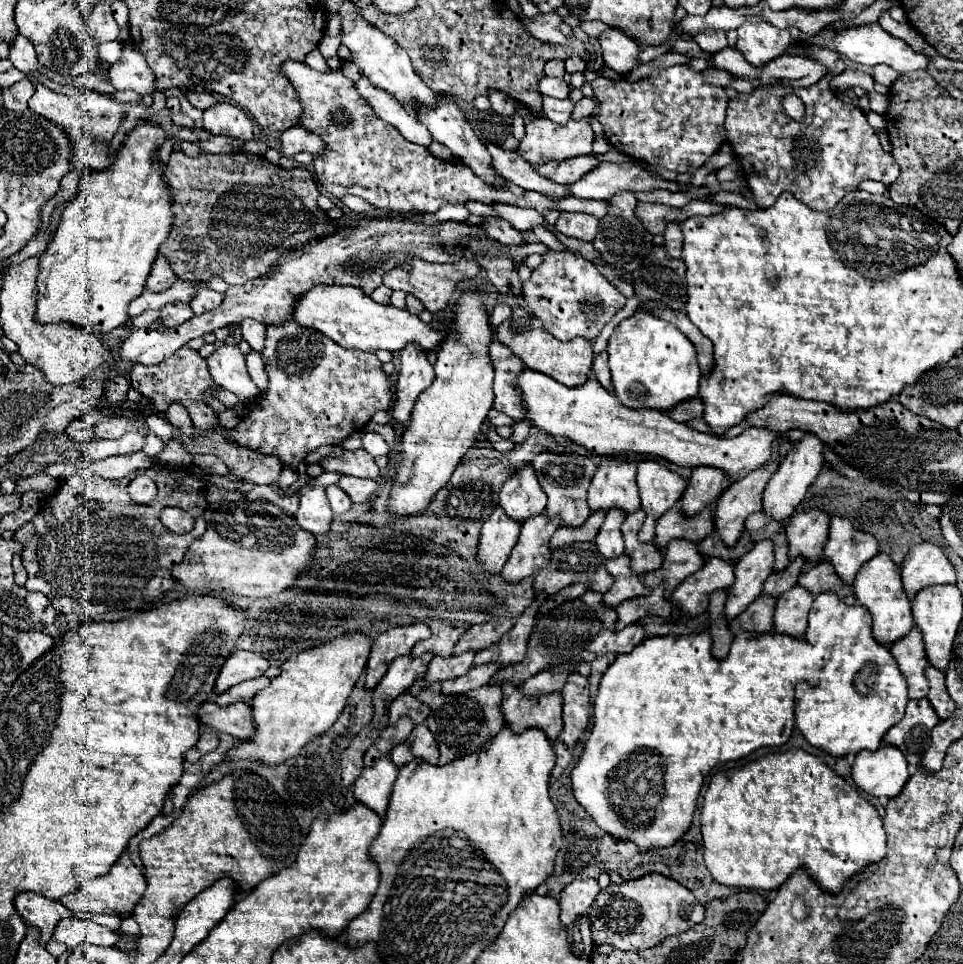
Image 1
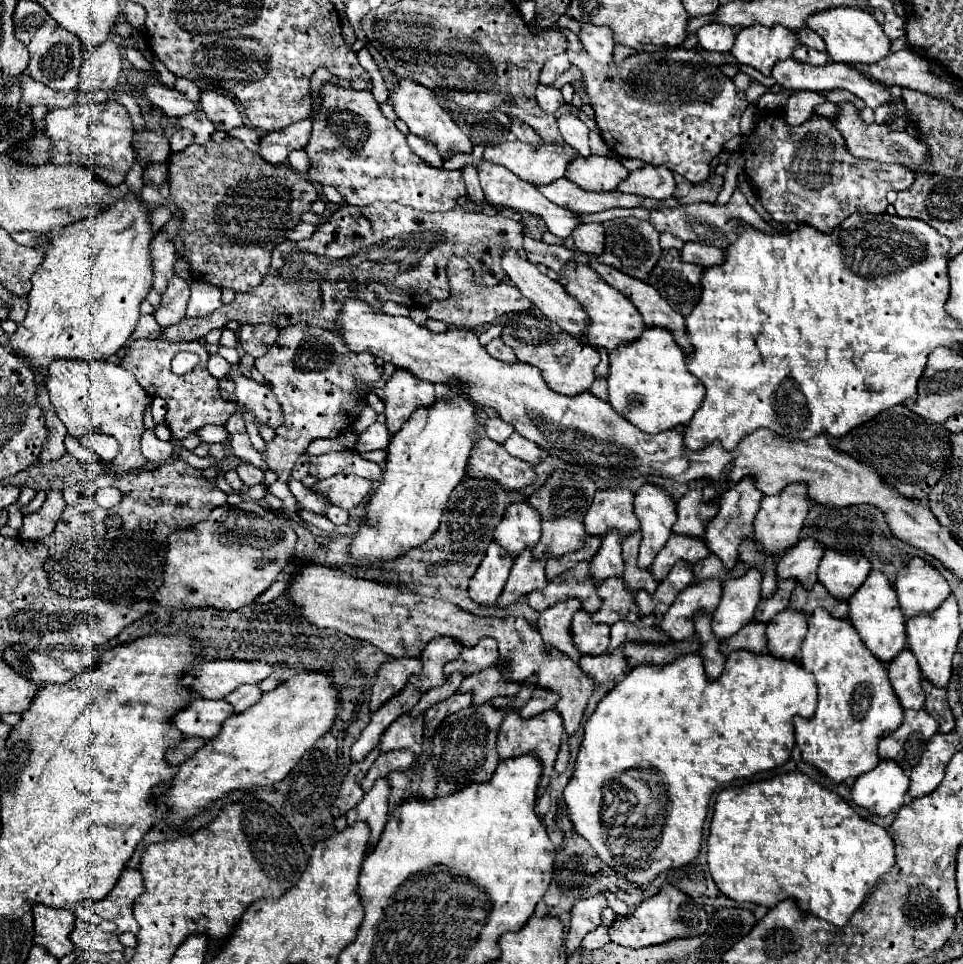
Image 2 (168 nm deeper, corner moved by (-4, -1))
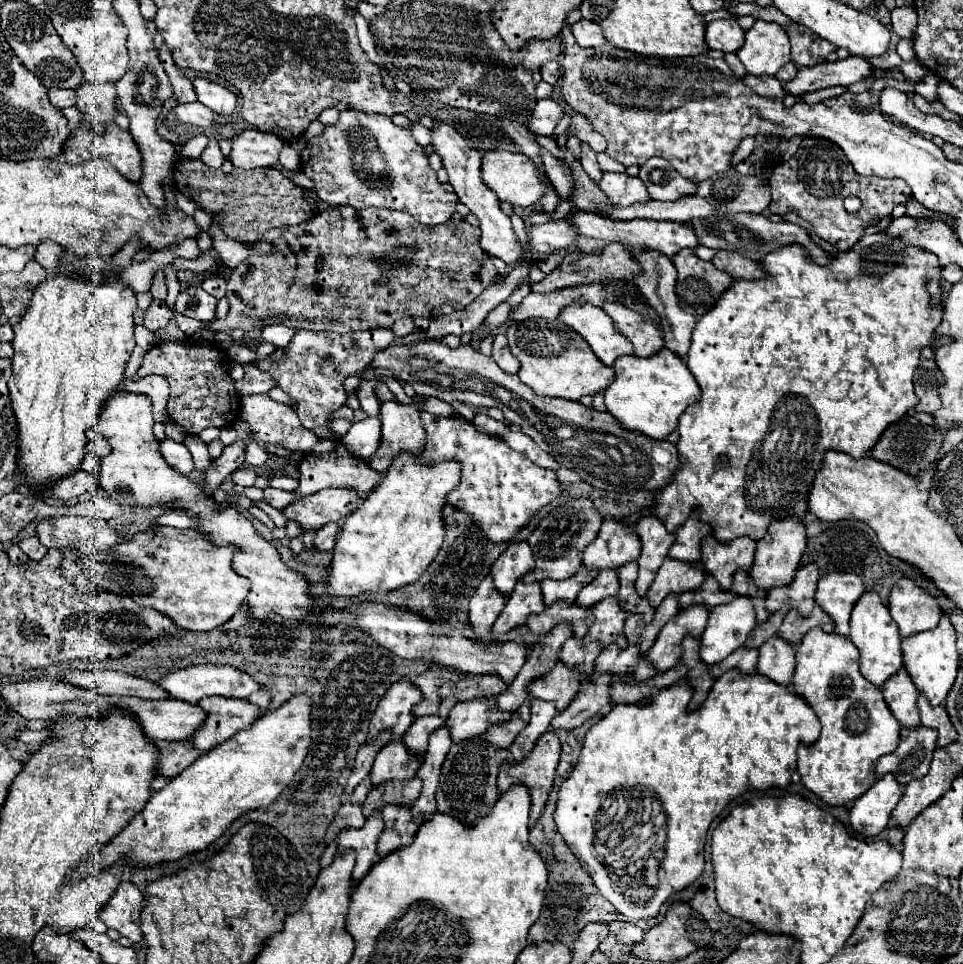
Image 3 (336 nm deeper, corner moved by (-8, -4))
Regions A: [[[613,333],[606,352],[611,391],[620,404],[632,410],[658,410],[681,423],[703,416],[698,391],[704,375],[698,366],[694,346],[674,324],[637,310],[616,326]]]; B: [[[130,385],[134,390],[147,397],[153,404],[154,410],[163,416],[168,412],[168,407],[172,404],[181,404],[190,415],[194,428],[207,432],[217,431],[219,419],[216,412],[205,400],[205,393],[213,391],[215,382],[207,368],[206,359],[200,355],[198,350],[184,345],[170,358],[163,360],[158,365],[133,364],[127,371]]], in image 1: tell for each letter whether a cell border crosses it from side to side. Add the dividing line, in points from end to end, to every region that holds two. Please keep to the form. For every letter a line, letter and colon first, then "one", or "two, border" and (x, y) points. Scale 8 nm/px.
A: two, border (697, 397), (685, 399), (666, 412)
B: one

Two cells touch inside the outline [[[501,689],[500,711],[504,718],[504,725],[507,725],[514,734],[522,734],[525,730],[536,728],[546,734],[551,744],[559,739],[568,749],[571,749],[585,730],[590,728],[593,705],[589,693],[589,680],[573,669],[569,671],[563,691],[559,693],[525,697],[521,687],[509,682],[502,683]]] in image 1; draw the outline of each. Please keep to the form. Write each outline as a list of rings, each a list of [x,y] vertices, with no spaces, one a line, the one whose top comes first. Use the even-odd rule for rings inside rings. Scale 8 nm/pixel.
[[[570,670],[562,696],[563,728],[559,740],[571,749],[581,735],[590,728],[593,711],[589,693],[589,680],[577,671]]]
[[[502,683],[500,711],[504,725],[514,734],[536,728],[546,734],[551,744],[559,739],[563,728],[563,707],[561,693],[544,694],[538,697],[525,697],[521,687]]]

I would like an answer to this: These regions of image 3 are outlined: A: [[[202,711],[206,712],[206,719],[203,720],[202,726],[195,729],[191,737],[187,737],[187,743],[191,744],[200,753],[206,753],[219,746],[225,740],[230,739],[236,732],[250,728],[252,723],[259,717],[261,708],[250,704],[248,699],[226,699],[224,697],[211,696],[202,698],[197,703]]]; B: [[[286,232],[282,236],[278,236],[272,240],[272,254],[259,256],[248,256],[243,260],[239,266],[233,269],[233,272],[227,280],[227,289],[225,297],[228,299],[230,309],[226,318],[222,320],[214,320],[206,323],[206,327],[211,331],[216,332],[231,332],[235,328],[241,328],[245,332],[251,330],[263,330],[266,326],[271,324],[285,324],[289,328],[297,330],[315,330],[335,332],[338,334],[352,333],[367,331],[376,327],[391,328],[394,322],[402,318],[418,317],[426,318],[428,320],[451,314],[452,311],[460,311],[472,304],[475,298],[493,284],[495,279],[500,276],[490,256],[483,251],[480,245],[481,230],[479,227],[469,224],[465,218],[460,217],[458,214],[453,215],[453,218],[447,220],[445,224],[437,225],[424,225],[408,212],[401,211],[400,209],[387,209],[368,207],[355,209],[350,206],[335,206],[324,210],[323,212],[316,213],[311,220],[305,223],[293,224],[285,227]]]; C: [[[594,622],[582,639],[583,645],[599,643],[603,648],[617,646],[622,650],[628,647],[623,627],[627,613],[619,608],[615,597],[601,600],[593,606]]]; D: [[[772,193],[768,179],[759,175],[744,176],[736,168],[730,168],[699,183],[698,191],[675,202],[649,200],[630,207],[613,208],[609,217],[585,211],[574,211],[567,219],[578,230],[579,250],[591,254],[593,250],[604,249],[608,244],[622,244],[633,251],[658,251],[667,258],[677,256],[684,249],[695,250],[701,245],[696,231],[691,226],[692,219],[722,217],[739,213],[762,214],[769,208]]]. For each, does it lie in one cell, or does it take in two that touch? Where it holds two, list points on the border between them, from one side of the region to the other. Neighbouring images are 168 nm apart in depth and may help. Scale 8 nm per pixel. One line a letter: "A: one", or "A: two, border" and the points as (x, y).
A: one
B: one
C: one
D: two, border (609, 217), (623, 220), (643, 218), (690, 221)

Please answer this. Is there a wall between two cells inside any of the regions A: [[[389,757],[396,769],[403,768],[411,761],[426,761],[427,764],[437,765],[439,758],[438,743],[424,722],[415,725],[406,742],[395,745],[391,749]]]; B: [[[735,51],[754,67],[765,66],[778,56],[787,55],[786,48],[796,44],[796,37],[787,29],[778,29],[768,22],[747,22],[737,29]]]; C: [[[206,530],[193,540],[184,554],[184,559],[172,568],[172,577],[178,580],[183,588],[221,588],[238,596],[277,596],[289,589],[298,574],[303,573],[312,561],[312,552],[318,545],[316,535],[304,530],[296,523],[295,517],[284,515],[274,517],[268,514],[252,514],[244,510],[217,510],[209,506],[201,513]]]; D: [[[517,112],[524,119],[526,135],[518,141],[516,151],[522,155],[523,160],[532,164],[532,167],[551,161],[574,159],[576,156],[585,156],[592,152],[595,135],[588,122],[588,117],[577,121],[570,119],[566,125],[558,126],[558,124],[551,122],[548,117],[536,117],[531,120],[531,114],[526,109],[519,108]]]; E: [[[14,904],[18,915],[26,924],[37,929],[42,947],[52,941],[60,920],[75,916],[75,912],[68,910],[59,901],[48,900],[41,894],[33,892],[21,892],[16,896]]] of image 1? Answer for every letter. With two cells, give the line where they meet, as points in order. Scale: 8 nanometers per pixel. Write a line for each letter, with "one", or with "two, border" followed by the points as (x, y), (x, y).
A: one
B: one
C: one
D: one
E: one

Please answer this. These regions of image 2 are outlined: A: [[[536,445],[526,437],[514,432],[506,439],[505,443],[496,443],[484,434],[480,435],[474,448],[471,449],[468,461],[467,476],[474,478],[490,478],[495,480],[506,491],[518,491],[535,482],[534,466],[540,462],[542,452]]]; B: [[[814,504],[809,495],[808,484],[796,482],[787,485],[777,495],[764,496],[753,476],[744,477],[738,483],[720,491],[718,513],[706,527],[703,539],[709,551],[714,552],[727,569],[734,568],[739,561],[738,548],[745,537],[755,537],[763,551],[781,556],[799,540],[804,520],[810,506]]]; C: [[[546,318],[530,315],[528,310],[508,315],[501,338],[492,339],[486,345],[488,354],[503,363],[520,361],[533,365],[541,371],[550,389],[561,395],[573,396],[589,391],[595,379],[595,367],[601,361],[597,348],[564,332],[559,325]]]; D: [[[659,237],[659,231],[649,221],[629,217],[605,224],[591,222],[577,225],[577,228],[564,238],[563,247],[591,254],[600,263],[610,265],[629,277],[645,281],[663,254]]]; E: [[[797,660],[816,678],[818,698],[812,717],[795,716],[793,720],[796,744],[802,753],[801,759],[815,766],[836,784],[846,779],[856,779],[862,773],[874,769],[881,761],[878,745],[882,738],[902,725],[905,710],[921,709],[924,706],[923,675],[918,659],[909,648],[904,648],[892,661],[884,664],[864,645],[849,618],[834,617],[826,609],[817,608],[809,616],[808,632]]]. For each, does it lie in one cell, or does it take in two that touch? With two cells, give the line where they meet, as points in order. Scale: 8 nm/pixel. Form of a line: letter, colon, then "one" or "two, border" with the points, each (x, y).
A: two, border (503, 444), (503, 448), (508, 453), (528, 462), (532, 466)
B: two, border (764, 496), (754, 517), (752, 529), (754, 536)
C: two, border (501, 337), (513, 350), (518, 360)
D: two, border (604, 224), (602, 251), (594, 256)
E: two, border (887, 664), (886, 669), (891, 687), (904, 710)

